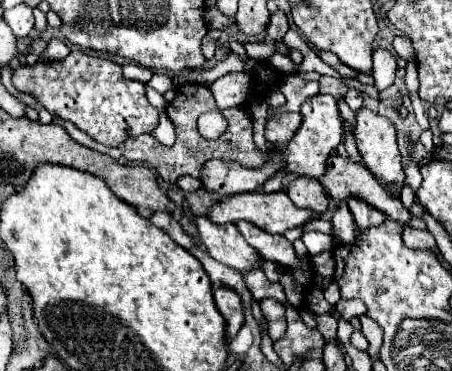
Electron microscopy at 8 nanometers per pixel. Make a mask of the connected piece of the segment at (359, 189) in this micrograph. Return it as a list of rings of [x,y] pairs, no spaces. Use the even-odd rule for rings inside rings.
[[[331,155],[329,163],[327,163],[327,175],[323,177],[323,183],[325,183],[325,191],[329,193],[331,199],[335,201],[347,201],[349,197],[355,197],[355,199],[361,199],[373,207],[377,207],[381,213],[385,213],[389,219],[397,221],[397,223],[403,223],[405,227],[409,225],[411,221],[411,213],[403,207],[401,199],[397,197],[391,197],[385,193],[385,189],[375,181],[375,177],[367,171],[365,165],[359,165],[359,163],[353,163],[351,159],[343,159],[339,155]]]

